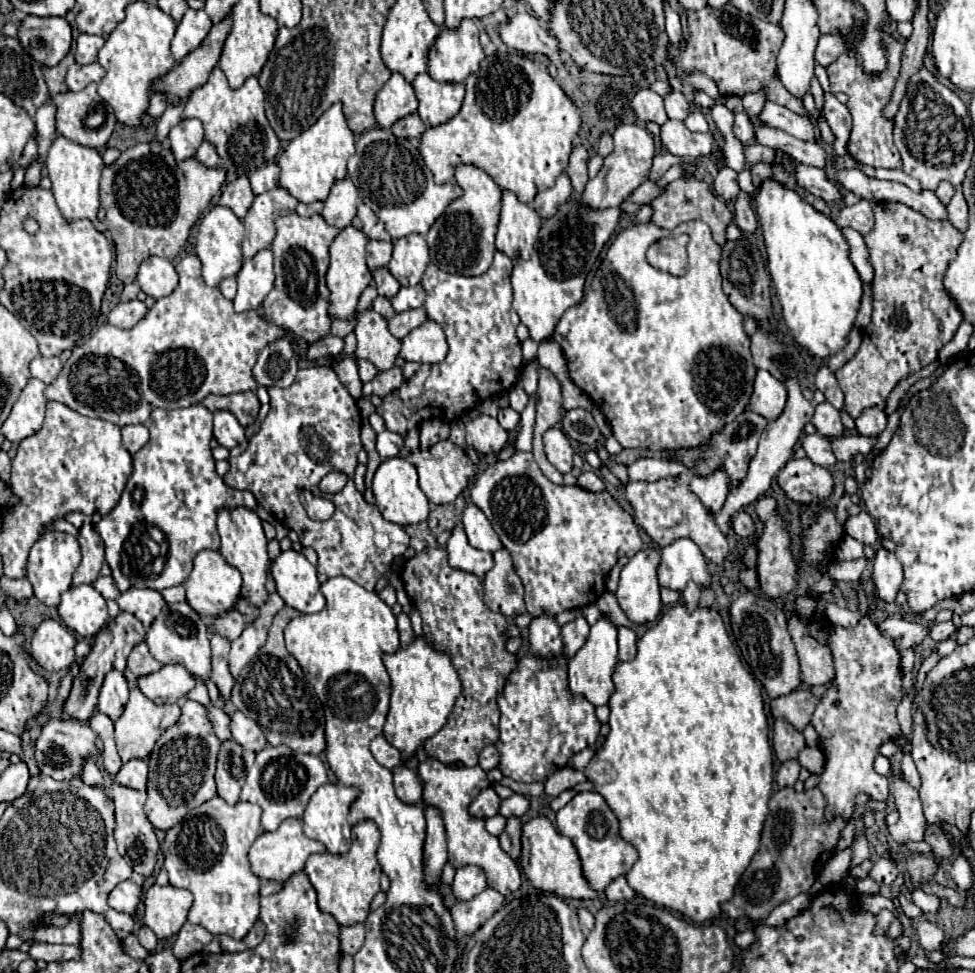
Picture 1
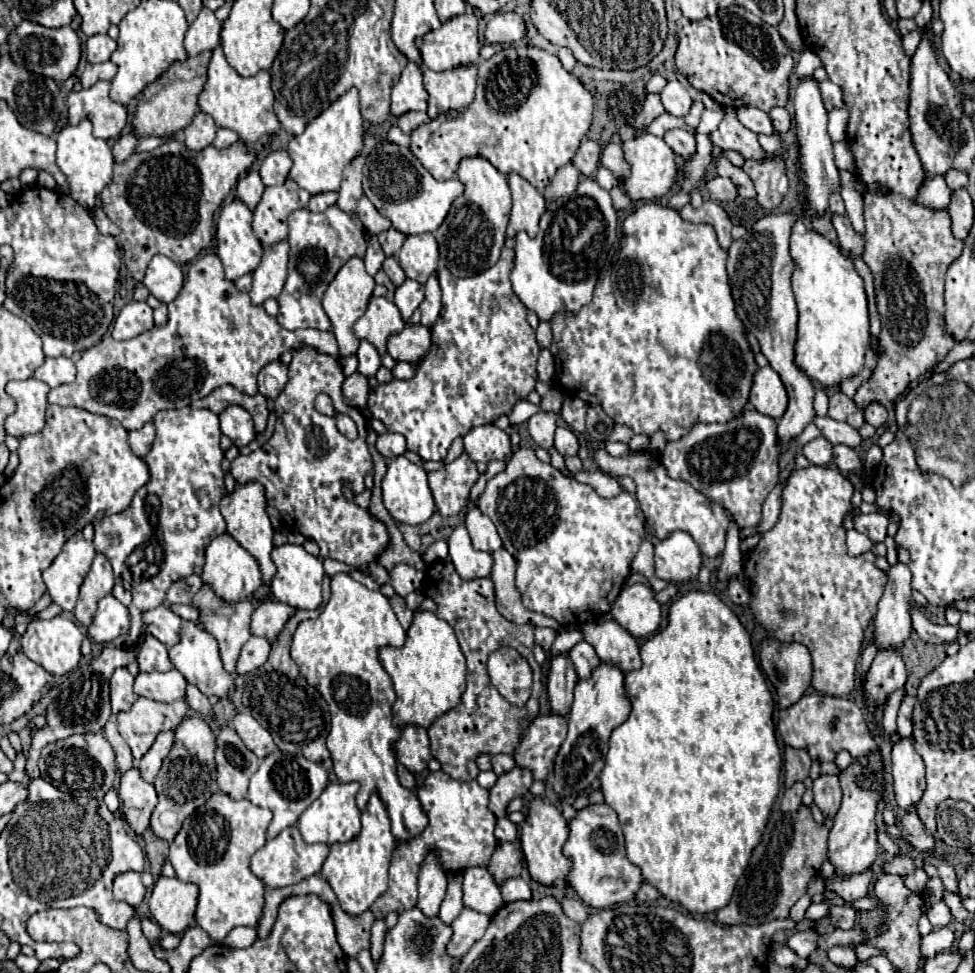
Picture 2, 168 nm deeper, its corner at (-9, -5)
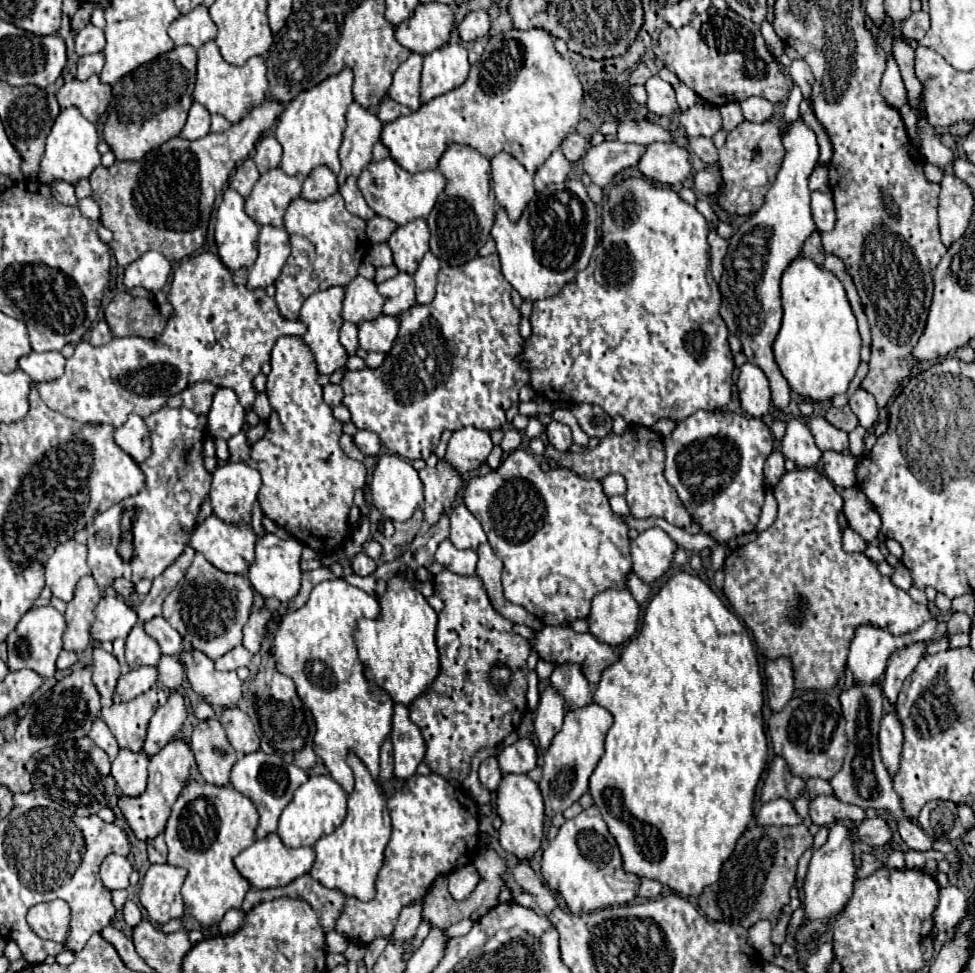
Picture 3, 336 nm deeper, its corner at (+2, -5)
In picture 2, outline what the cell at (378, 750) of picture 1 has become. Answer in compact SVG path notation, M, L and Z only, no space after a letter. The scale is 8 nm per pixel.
M408 725L402 731L402 737L394 745L398 761L412 773L420 773L428 767L430 755L430 739L424 727Z

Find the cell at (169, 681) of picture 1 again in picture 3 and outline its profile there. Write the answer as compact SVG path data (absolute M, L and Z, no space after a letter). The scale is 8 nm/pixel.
M137 667L137 669L119 677L117 689L115 689L115 699L129 701L129 699L149 691L157 683L159 683L157 667Z

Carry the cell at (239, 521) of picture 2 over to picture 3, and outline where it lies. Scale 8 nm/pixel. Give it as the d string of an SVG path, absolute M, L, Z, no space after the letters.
M227 463L217 467L211 483L213 515L229 525L251 523L251 509L261 489L261 475L245 463Z

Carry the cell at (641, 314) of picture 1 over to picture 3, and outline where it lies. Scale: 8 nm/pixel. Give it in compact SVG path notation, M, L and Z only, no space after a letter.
M633 177L627 181L621 181L615 185L609 193L609 199L603 205L603 239L595 249L595 281L597 285L589 285L589 273L577 273L577 281L571 283L561 291L561 295L555 295L553 299L541 299L533 301L533 313L531 313L531 327L533 333L529 341L525 343L525 359L531 371L531 387L545 399L553 401L553 393L563 403L591 403L603 407L611 417L621 415L627 425L641 425L641 427L653 427L659 419L671 419L681 421L687 419L691 413L703 409L703 411L717 411L725 407L731 401L731 385L733 385L733 353L727 343L727 327L725 321L719 315L721 307L721 293L711 277L711 259L709 259L709 245L707 245L707 221L705 217L689 203L681 201L679 195L669 189L655 185L643 177Z

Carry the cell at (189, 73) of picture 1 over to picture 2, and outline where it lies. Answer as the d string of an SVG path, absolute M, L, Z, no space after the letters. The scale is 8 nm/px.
M202 51L200 55L188 57L184 61L172 63L156 81L152 81L144 91L140 91L138 105L132 119L132 133L142 137L172 137L178 131L186 129L188 123L192 123L198 109L198 95L202 91L202 85L206 83L206 69L210 63L212 53Z

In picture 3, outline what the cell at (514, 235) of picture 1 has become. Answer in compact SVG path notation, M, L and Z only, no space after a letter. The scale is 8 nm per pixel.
M509 153L491 159L491 175L497 203L507 211L511 221L519 221L523 209L535 195L533 175L529 175Z

